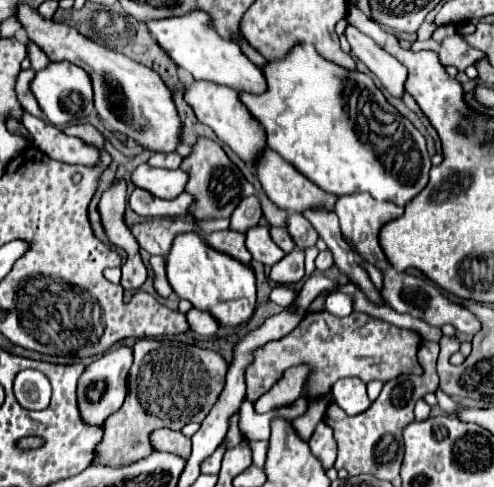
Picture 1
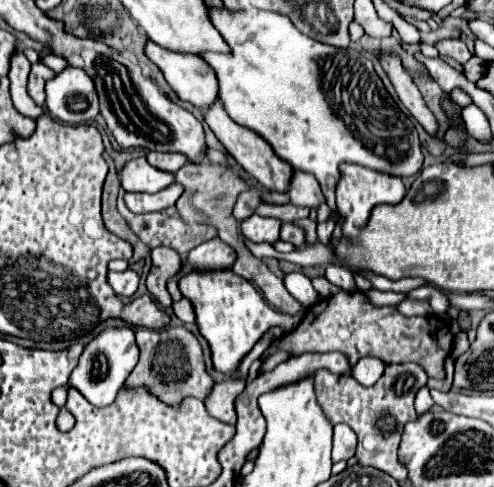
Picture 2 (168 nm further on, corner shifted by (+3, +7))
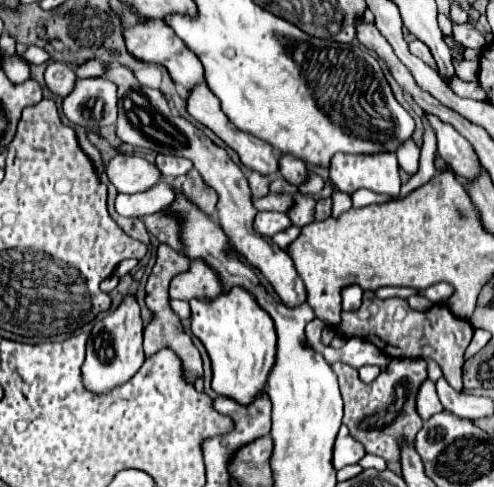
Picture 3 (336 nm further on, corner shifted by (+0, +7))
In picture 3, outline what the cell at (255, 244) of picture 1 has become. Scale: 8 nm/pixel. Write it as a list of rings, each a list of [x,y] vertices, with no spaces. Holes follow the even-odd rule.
[[[258,212],[256,220],[254,220],[254,230],[272,238],[274,234],[286,230],[290,224],[292,222],[290,222],[288,214],[280,214],[280,212]]]

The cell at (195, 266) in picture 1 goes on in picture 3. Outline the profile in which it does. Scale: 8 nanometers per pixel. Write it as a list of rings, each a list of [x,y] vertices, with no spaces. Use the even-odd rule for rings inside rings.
[[[240,286],[220,292],[214,300],[190,300],[192,334],[202,340],[212,360],[212,390],[220,396],[250,404],[264,388],[276,352],[276,330],[268,312],[260,308],[256,298]]]

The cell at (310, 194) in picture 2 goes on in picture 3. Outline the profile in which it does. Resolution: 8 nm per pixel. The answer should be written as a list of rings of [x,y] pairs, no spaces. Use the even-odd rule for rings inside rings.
[[[280,156],[280,174],[294,186],[302,186],[308,180],[308,168],[294,156]]]

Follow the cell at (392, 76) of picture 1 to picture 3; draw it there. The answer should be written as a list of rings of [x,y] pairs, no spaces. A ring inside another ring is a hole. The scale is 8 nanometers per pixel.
[[[426,114],[426,120],[430,128],[436,132],[436,142],[438,142],[438,156],[450,164],[450,168],[468,178],[478,174],[478,156],[474,148],[470,148],[470,142],[466,142],[450,124],[442,122],[434,114]]]

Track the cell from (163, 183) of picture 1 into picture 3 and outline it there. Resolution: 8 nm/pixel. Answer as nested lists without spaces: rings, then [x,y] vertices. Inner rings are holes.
[[[118,154],[116,158],[112,158],[106,166],[106,174],[110,182],[116,186],[116,190],[124,194],[146,192],[152,186],[156,186],[162,178],[154,164],[150,164],[142,156],[128,154]]]

